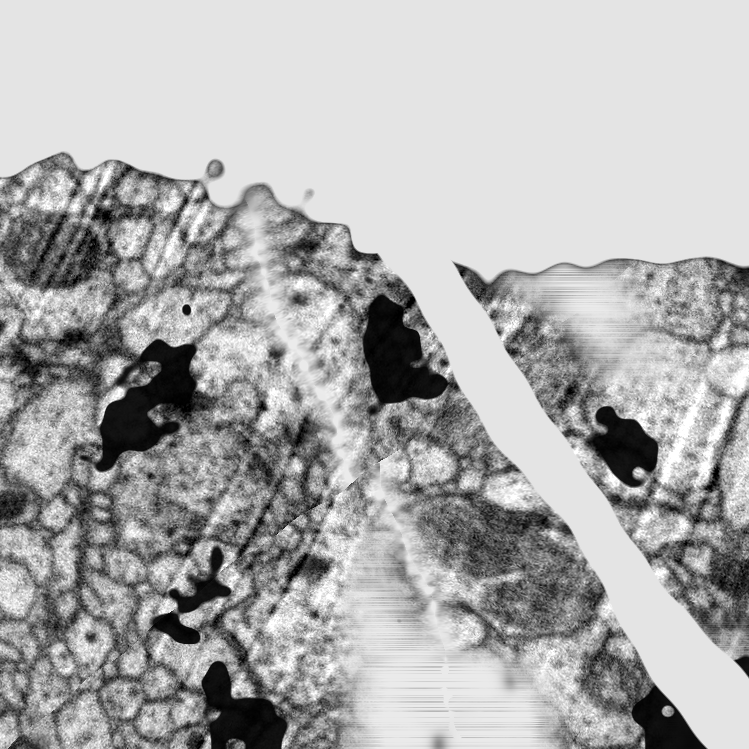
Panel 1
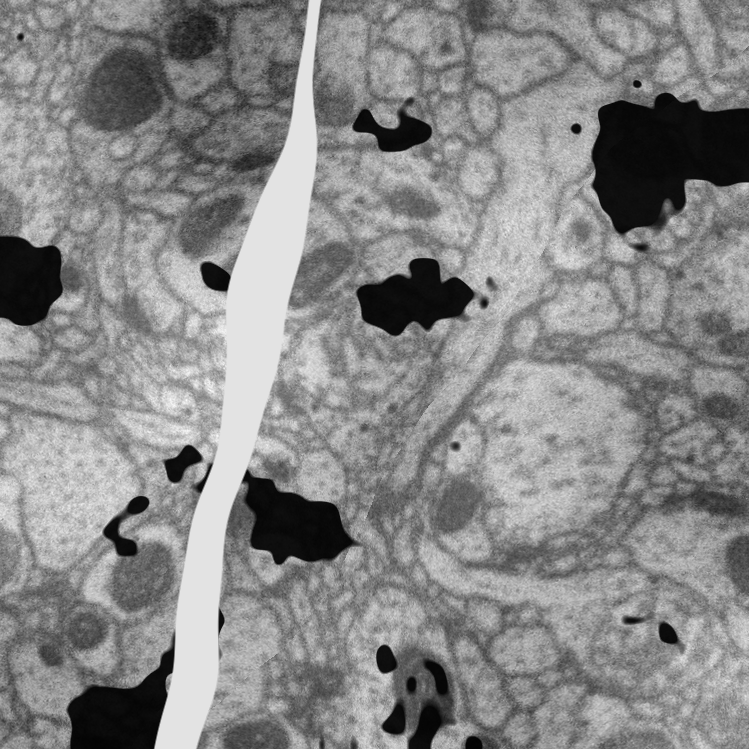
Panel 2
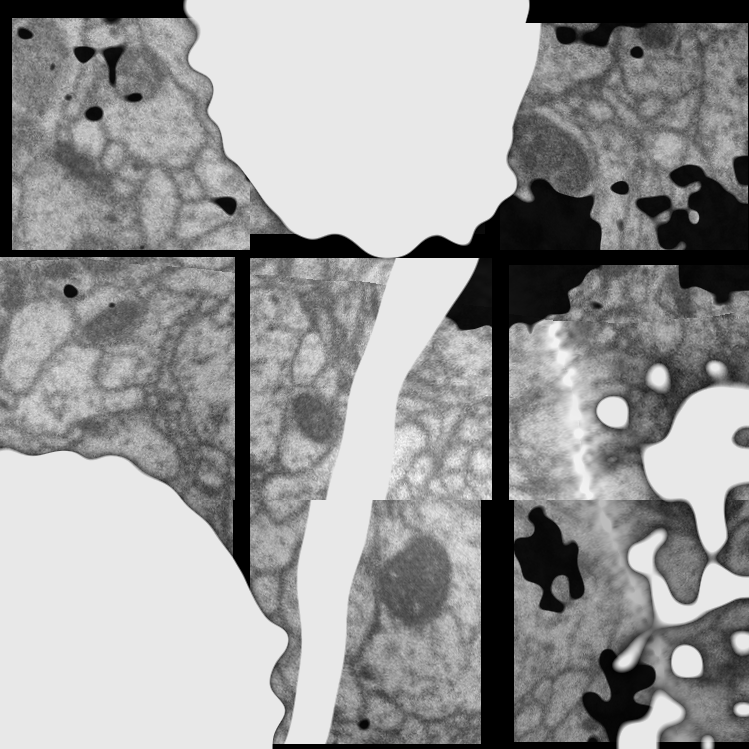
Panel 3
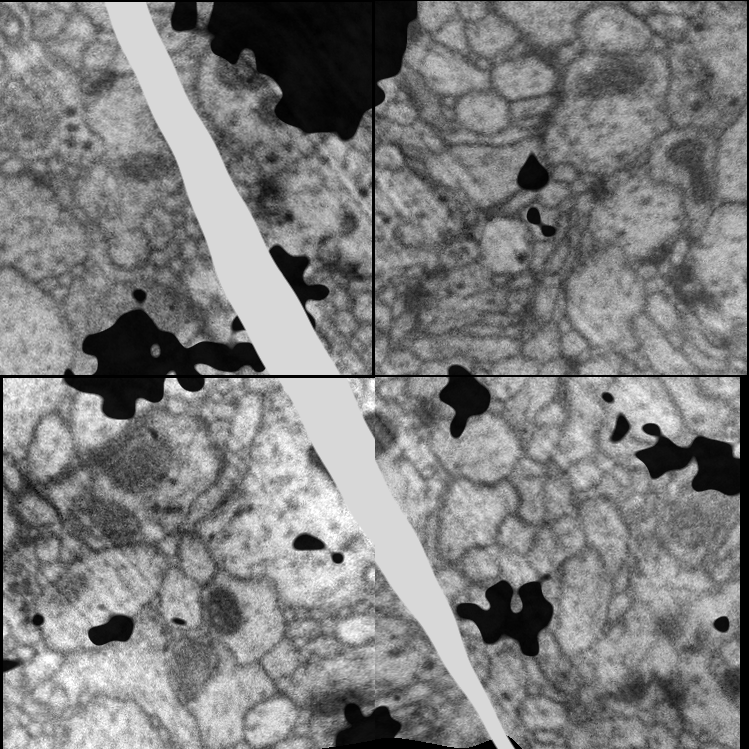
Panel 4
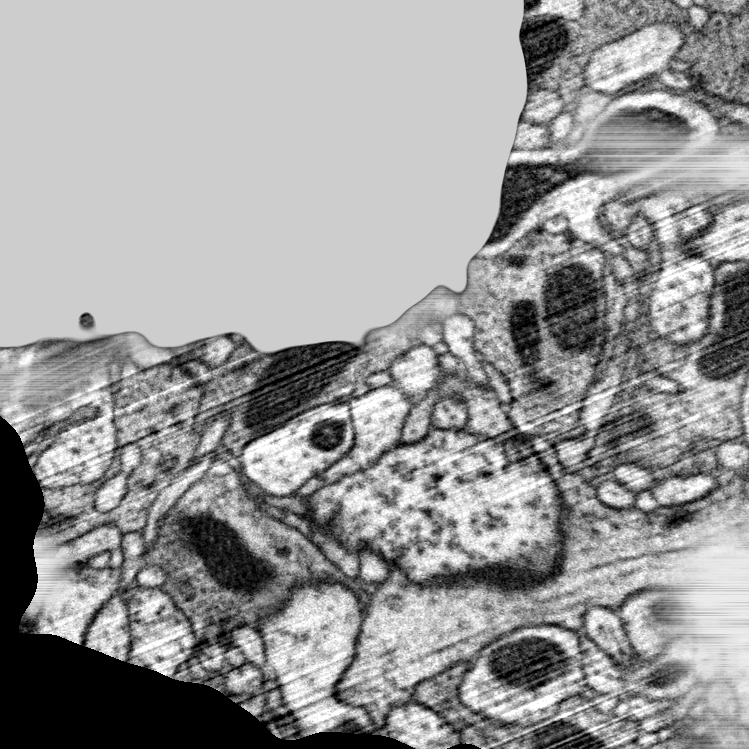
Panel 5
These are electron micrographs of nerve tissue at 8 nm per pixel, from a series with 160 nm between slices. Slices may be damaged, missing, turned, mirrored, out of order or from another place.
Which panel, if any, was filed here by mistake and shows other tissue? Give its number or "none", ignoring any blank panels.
5

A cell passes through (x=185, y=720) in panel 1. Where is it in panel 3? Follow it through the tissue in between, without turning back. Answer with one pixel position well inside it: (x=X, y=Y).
(x=381, y=713)

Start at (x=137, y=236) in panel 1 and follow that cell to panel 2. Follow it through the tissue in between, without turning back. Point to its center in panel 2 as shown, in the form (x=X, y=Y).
(x=574, y=240)

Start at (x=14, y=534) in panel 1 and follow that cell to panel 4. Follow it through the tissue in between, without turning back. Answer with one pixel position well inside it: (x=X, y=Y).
(x=583, y=392)

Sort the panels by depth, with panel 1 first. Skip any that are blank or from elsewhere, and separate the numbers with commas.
1, 4, 3, 2

